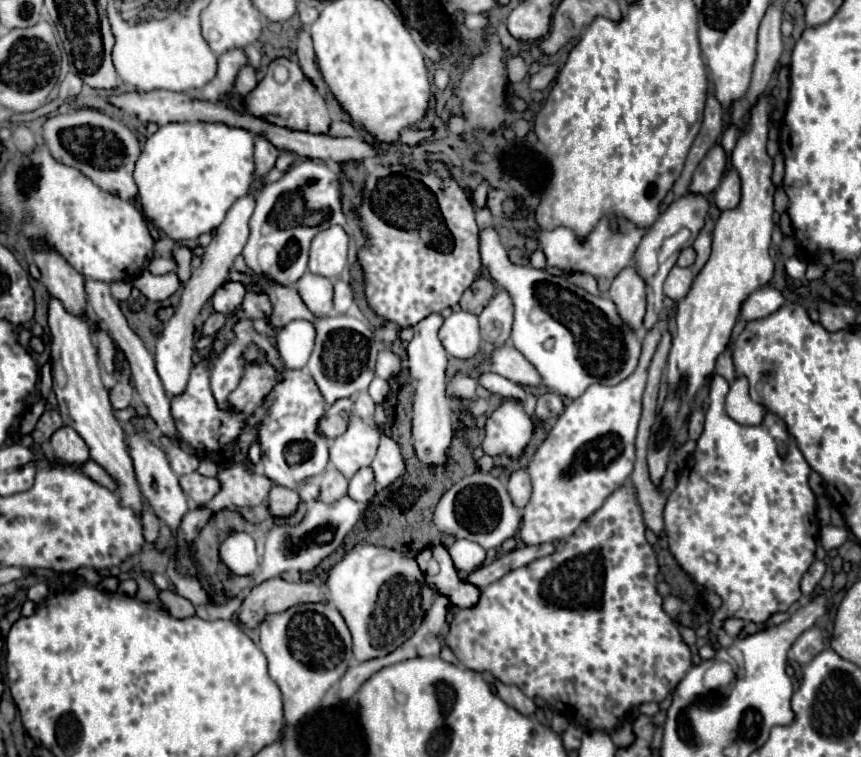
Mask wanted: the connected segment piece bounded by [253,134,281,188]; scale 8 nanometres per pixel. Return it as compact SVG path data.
M261 134L255 136L255 182L253 182L253 188L255 188L255 184L259 184L259 176L263 176L263 172L269 172L275 166L279 152L281 150L275 148L265 136L261 136Z

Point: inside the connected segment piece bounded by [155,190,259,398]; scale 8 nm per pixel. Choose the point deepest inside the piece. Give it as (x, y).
(174, 358)

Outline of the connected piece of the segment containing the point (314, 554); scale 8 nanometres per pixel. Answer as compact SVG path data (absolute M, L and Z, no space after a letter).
M343 496L333 504L327 504L321 500L313 502L311 508L307 510L305 520L297 526L275 526L267 534L261 566L257 568L251 586L257 586L273 576L279 576L281 572L289 572L289 570L309 572L309 570L313 570L323 558L327 558L333 550L337 550L337 546L343 542L347 532L357 524L361 514L363 514L361 504L357 500L353 500L351 496Z

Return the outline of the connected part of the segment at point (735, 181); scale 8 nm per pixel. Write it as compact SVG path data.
M729 168L723 174L723 180L715 192L715 204L719 210L727 210L727 208L735 208L739 204L739 196L741 196L741 180L735 168Z

